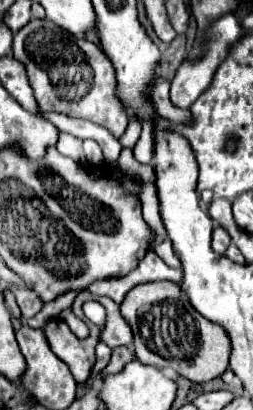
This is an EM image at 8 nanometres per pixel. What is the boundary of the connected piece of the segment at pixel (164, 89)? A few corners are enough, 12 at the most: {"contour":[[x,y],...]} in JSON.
{"contour":[[158,75],[152,85],[156,111],[172,123],[192,125],[192,113],[170,101],[170,83]]}

